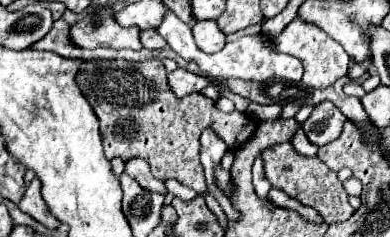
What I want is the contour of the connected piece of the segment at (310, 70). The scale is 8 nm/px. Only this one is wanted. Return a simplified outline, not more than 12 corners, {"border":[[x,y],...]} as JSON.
{"border":[[289,22],[273,44],[305,66],[305,86],[327,88],[349,56],[325,30]]}

